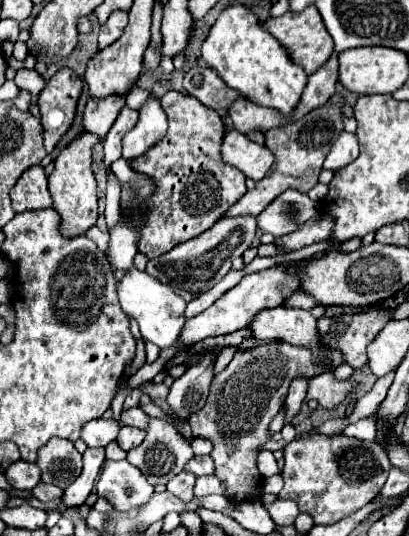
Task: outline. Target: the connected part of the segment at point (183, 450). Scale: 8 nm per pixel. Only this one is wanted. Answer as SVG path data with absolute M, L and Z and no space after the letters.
M148 417L148 427L146 427L146 439L128 451L128 461L132 465L136 465L152 485L158 485L158 483L168 483L172 477L176 477L186 461L194 457L192 449L190 449L190 443L180 437L180 433L174 429L174 425L170 425L168 421L162 421L162 419L156 419L156 417Z

